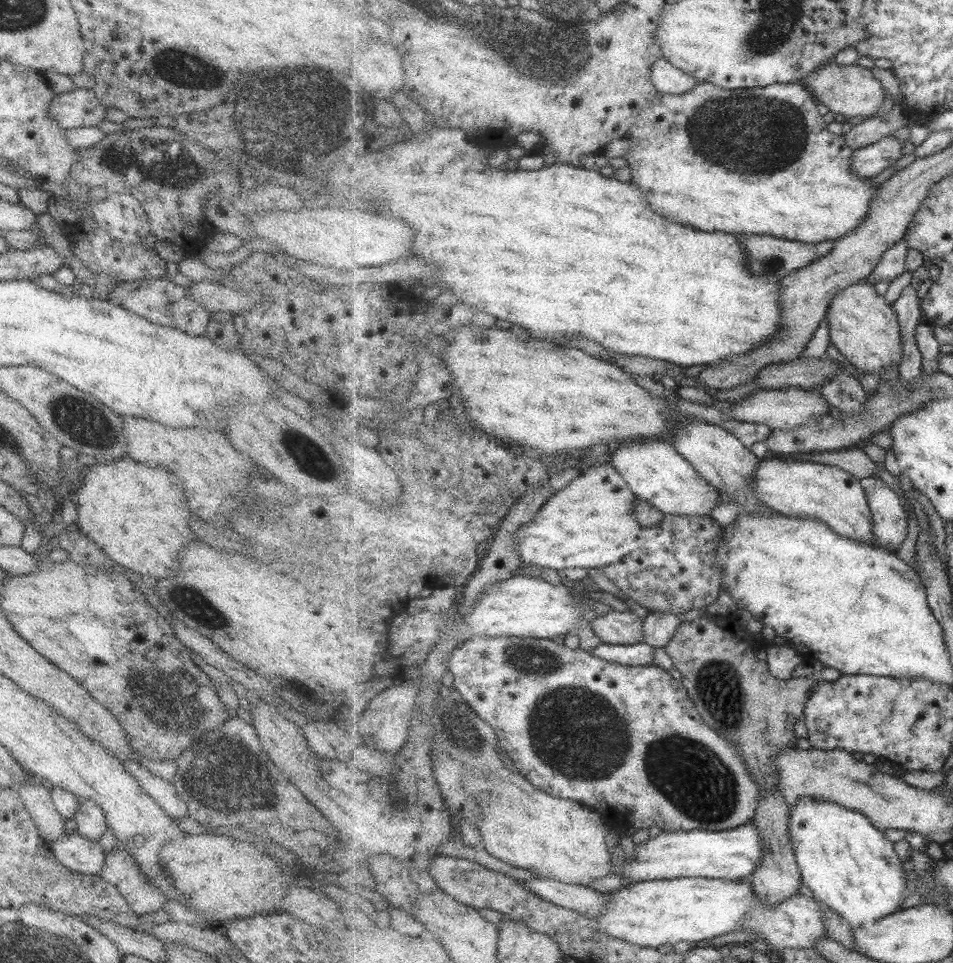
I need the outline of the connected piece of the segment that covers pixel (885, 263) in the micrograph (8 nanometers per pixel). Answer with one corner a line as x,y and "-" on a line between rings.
904,237
903,240
899,240
893,248
885,252
877,269
873,271
873,274
868,276
868,282
875,286
881,280
889,282
895,280
897,276
901,276
903,272
908,270
906,259
908,258
909,250
907,238

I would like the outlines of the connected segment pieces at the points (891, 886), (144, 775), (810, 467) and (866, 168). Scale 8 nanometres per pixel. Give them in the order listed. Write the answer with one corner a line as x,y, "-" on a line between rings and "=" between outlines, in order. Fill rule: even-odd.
801,798
791,806
789,832
804,884
820,899
824,906
846,919
852,926
865,926
865,922
877,922
889,914
895,914
908,895
905,868
907,863
895,852
895,844
885,838
872,819
861,811
851,810
840,803
823,802
817,798
=
127,758
121,760
121,763
123,763
123,769
127,770
129,775
133,775
133,778
137,779
143,791
145,791
167,815
173,818
188,816
188,807
185,806
185,801
175,793
175,787
170,781
153,775
146,767
=
765,460
755,474
752,490
776,512
791,518
819,519
844,538
879,546
873,513
861,479
840,467
793,460
=
889,135
871,146
853,152
853,173
859,177
873,178
893,166
903,156
903,141

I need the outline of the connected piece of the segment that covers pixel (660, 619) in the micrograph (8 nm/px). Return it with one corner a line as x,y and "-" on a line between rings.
652,612
644,621
643,642
659,648
666,647
677,628
681,626
681,614
675,612

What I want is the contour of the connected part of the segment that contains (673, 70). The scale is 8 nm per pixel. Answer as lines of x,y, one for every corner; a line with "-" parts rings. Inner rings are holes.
660,58
653,66
653,85
663,94
681,95
693,90
700,82
693,75
676,68
669,60

